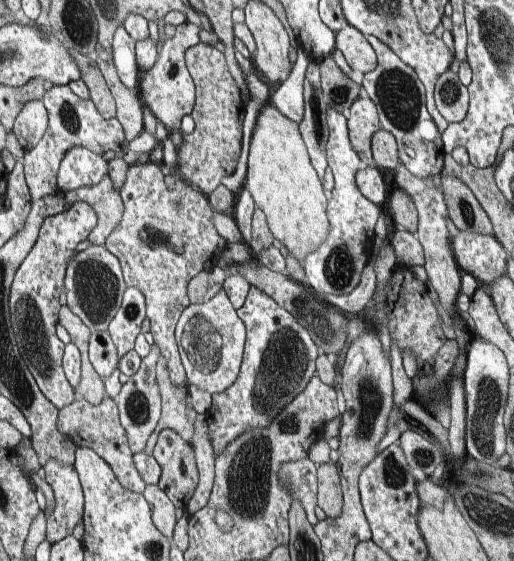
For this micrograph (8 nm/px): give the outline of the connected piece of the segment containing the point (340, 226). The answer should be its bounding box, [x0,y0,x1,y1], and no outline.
[304,107,379,296]

